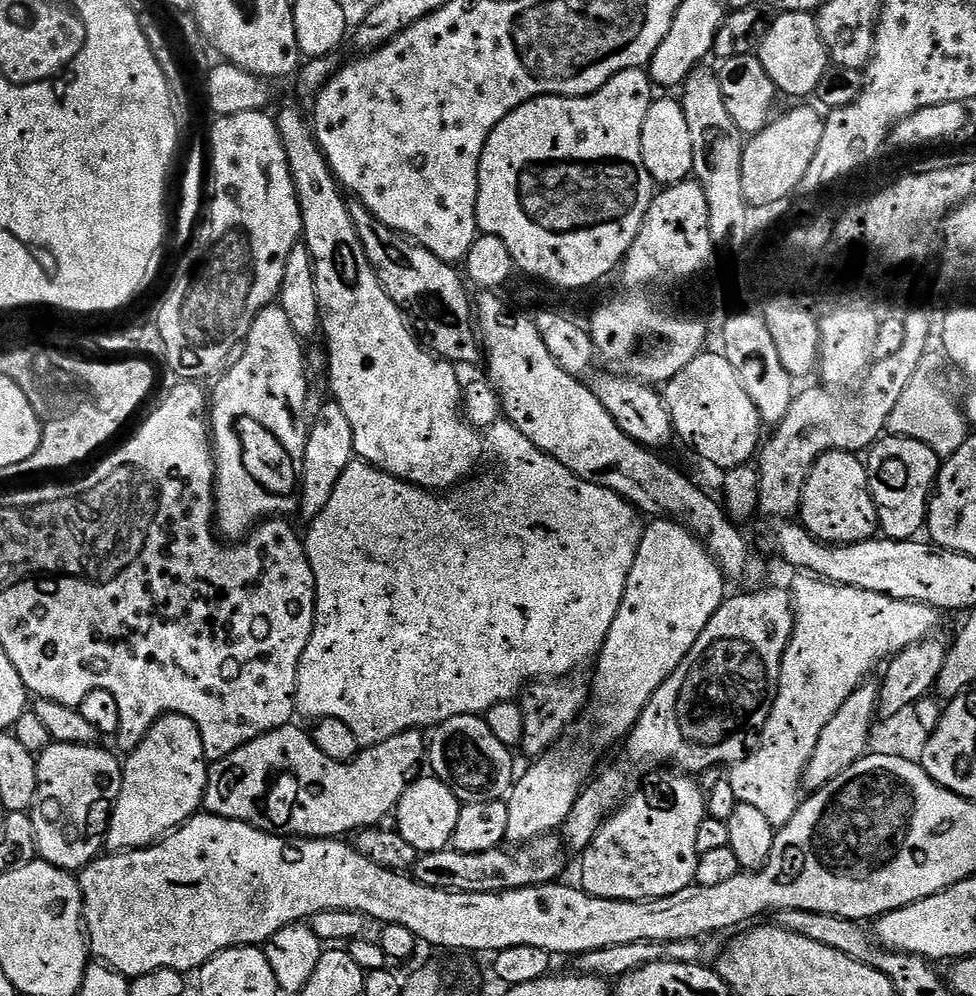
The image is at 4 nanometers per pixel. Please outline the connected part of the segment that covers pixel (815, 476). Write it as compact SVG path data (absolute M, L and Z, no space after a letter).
M827 452L810 470L800 499L799 523L822 544L857 544L877 535L880 519L868 489L868 469L859 455Z

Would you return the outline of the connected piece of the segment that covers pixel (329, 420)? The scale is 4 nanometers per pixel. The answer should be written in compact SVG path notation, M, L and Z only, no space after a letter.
M327 402L315 412L310 420L308 441L302 458L302 474L300 475L300 506L298 516L304 522L311 522L322 514L326 502L330 502L330 494L334 494L334 486L338 486L338 478L342 478L342 470L350 466L354 459L354 434L350 431L350 421L342 406L335 402Z

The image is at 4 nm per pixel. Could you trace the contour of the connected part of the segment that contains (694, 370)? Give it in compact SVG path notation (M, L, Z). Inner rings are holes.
M705 350L674 378L663 385L664 404L672 419L672 431L688 448L719 470L749 463L762 444L760 411L727 358L719 351Z

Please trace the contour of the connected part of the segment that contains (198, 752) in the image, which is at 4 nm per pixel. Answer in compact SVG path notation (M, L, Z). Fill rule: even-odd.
M170 712L156 720L154 726L142 738L140 745L134 751L127 753L123 761L124 777L120 783L116 805L112 807L112 817L108 820L104 848L109 853L135 852L138 848L147 848L197 815L204 803L204 792L208 789L209 767L210 761L206 758L202 746L202 734L198 726L190 722L190 718Z

